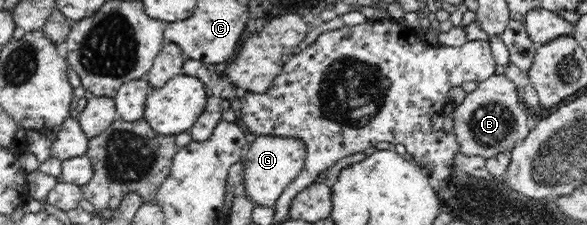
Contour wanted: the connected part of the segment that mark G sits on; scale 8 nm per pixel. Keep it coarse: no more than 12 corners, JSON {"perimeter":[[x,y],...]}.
{"perimeter":[[256,136],[241,192],[273,207],[304,167],[296,138]]}

